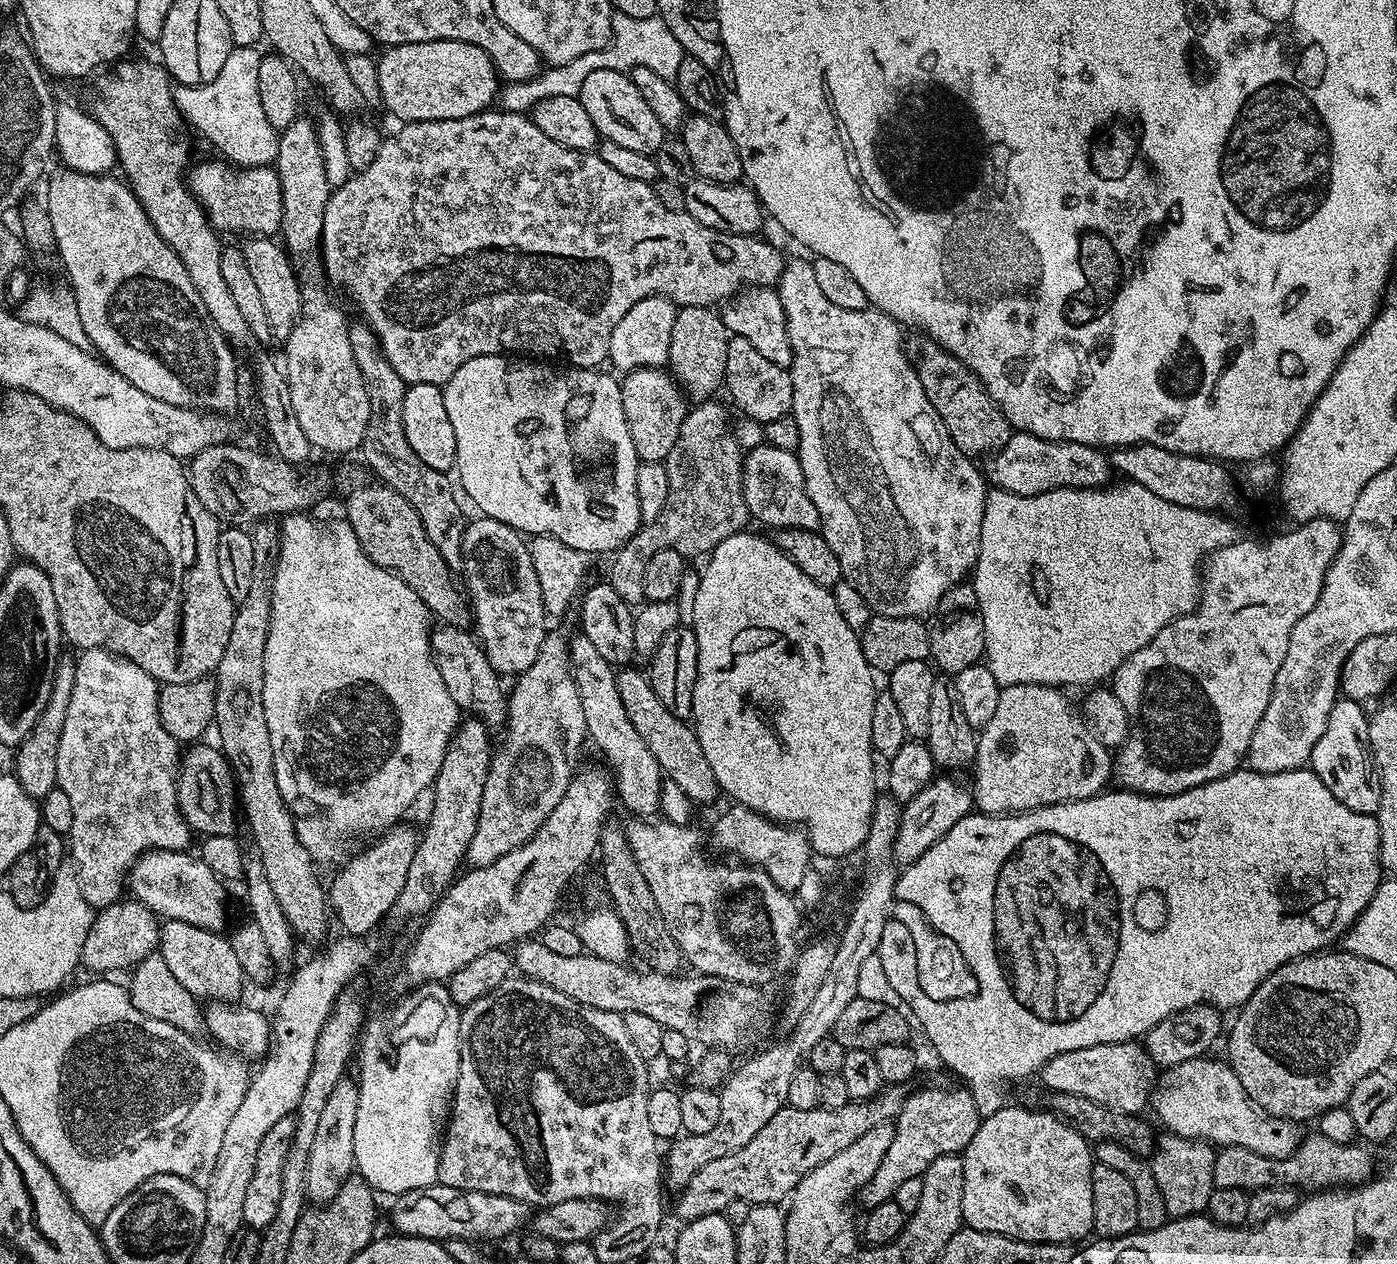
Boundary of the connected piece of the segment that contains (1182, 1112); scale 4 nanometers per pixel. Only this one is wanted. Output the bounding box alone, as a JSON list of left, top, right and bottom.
[1150,1058,1306,1160]

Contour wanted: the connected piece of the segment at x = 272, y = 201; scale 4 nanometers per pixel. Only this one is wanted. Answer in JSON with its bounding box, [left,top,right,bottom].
[193,158,282,236]

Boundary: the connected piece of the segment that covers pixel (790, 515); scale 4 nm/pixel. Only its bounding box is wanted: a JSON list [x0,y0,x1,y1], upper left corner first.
[742,442,820,532]

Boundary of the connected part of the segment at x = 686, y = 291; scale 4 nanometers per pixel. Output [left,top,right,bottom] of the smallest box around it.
[319,110,786,386]

